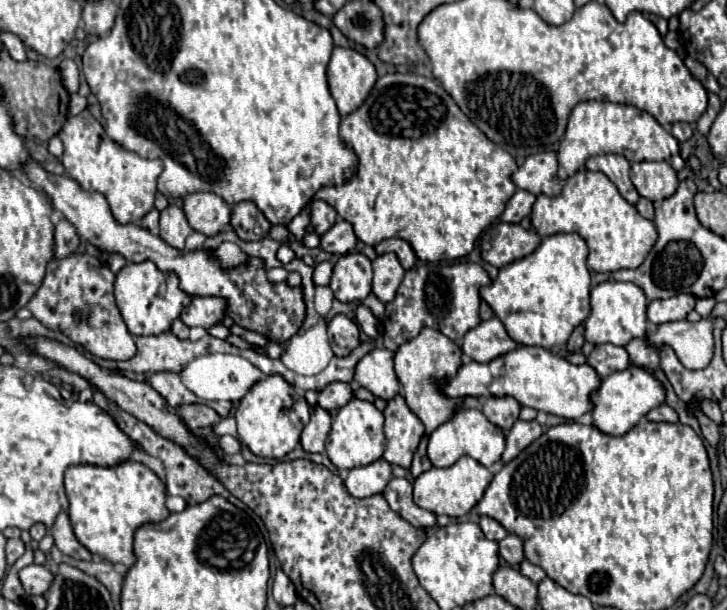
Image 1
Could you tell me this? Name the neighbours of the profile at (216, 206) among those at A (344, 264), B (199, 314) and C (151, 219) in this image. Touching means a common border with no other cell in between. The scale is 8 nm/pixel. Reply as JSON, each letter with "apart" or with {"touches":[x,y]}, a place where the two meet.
{"A":"apart","B":"apart","C":"apart"}

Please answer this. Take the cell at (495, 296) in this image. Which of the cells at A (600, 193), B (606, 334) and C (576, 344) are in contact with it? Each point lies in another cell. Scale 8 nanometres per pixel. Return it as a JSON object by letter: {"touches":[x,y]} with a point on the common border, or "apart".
{"A":{"touches":[579,236]},"B":{"touches":[590,306]},"C":{"touches":[570,334]}}

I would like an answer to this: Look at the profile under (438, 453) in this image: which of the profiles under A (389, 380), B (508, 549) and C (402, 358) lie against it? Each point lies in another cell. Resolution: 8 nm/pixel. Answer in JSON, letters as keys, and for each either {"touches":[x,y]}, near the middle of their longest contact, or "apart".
{"A":"apart","B":"apart","C":{"touches":[448,420]}}

